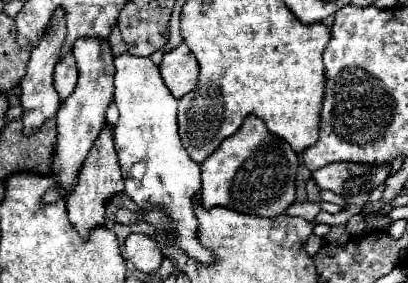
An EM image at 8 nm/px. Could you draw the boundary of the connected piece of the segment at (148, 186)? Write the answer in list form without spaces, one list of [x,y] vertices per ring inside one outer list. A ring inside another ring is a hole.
[[[123,53],[123,55],[117,55],[117,57],[115,57],[115,103],[117,103],[121,115],[119,115],[117,125],[113,127],[113,141],[115,141],[115,149],[117,149],[119,165],[121,165],[121,171],[123,173],[124,192],[127,193],[139,207],[159,207],[159,205],[161,205],[161,207],[169,213],[169,217],[171,217],[173,221],[177,221],[175,233],[177,233],[177,243],[181,245],[181,249],[187,251],[187,255],[193,257],[193,259],[197,259],[199,263],[205,263],[205,265],[211,263],[211,261],[213,261],[211,251],[207,251],[205,247],[201,247],[199,241],[197,241],[197,221],[195,221],[195,213],[193,213],[193,197],[199,195],[199,191],[201,191],[201,179],[199,179],[201,169],[199,169],[199,165],[195,165],[195,161],[191,161],[191,157],[187,157],[187,151],[185,151],[183,145],[181,145],[181,137],[179,137],[179,131],[177,131],[177,103],[179,103],[179,101],[177,101],[177,99],[171,95],[171,91],[167,89],[163,77],[161,77],[161,73],[159,73],[159,67],[153,63],[151,57],[135,57],[135,55],[131,55],[131,53]]]

